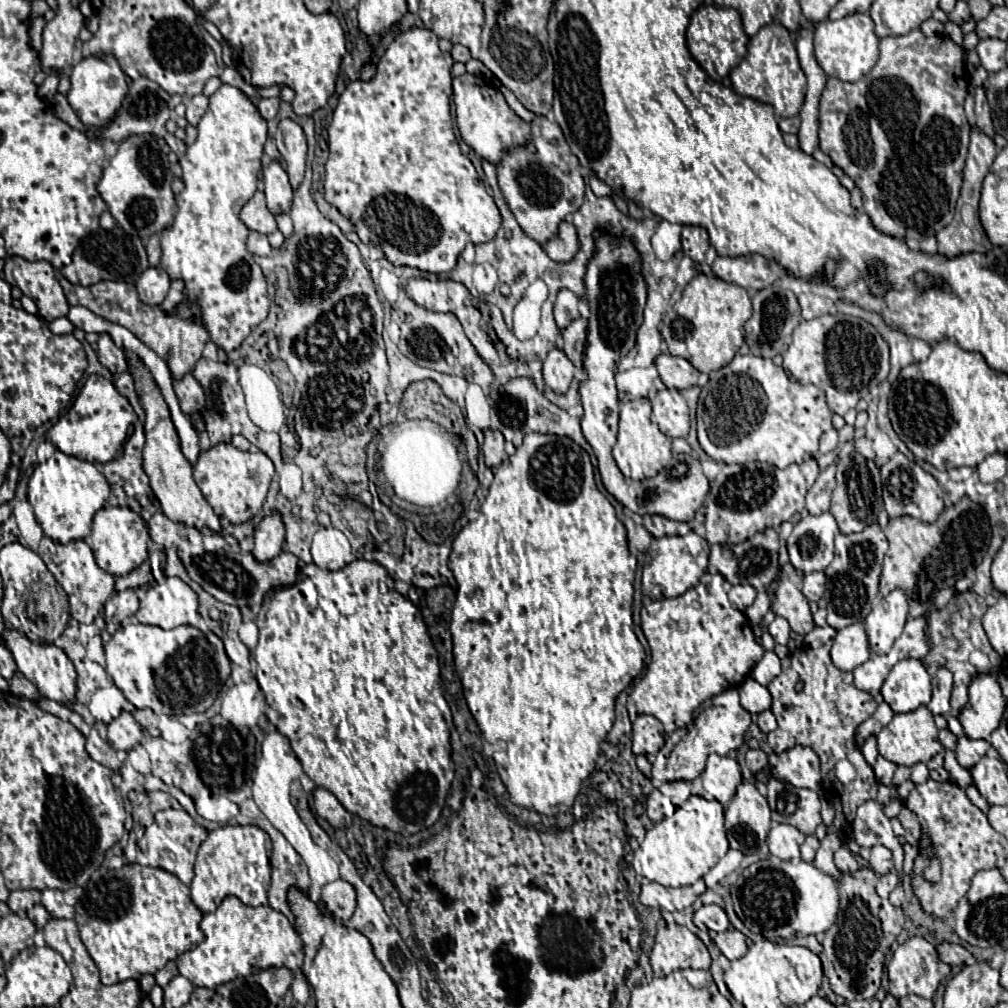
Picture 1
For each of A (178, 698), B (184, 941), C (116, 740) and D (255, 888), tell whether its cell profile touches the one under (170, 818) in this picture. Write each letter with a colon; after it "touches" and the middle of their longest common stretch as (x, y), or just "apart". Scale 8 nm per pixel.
A: apart
B: touches (164, 870)
C: apart
D: touches (196, 857)

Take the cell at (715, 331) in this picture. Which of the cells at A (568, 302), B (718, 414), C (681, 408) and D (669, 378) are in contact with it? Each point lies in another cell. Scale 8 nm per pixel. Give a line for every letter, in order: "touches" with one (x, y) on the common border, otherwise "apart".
A: apart
B: touches (722, 366)
C: apart
D: touches (685, 360)

